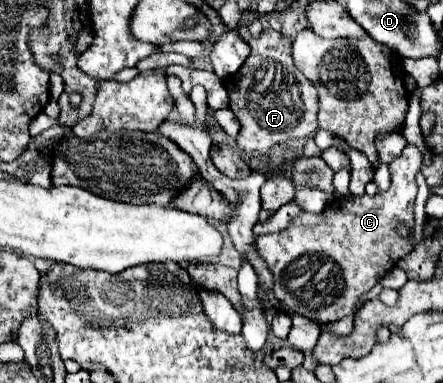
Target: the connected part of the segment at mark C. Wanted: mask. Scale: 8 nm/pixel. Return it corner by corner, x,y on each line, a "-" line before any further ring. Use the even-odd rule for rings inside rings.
408,144
408,146
402,150
402,154
398,156
398,160
394,160
394,162
390,164
392,186
390,186
388,192
378,192
376,196
356,196
356,198
352,198
352,200
350,200
350,198
332,198
330,208
326,208
326,212
320,212
318,216
314,216
314,214
302,214
302,216
296,218
284,232
260,236
260,238
256,240
256,244
258,244
260,254
264,256
264,260
268,262
270,270
272,270
272,274
274,274
274,294
276,294
276,298
282,300
292,312
298,312
298,314
302,314
302,316
306,316
306,318
310,318
310,320
316,320
316,322
336,322
336,320
352,314
354,308
356,308
356,302
360,300
360,296
366,294
370,288
374,288
374,286
380,282
380,278
382,278
400,258
408,256
408,254
414,250
414,236
412,236
412,232
414,232
414,198
416,198
416,192
418,192
416,174
420,172
420,168
422,168
422,154
420,154
420,150
418,150
416,146
410,146
410,144
-
398,224
410,224
408,236
400,236
400,234
398,234

